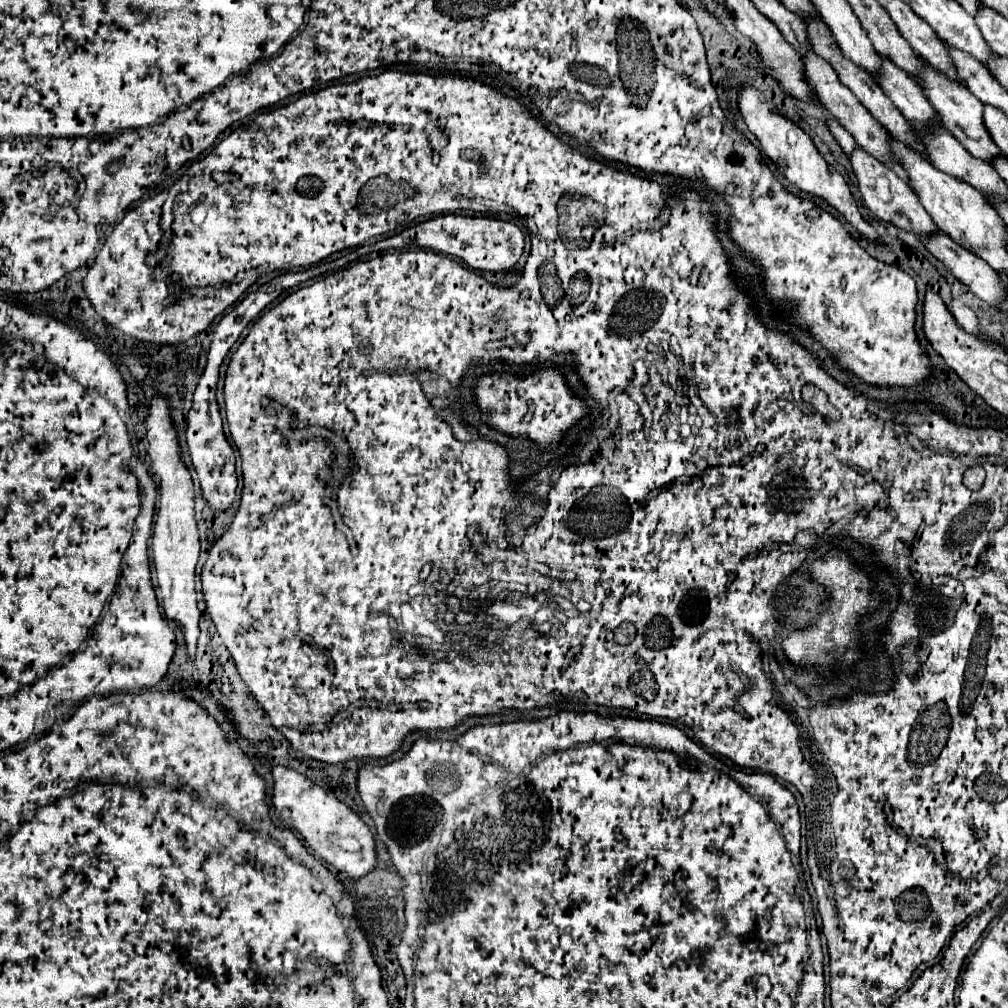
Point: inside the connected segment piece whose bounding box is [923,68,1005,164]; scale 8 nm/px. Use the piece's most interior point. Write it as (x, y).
(962, 115)

